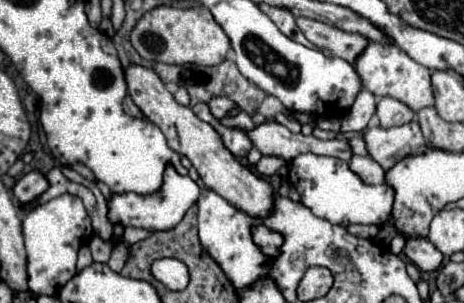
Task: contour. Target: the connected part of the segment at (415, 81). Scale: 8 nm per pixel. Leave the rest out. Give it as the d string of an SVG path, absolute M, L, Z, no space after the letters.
M370 41L366 45L366 49L356 57L354 69L362 81L362 87L368 89L376 97L384 97L384 95L394 97L394 99L406 103L414 113L418 113L424 107L434 105L434 93L432 93L432 85L430 85L432 71L428 67L416 63L414 59L410 59L396 45L380 45L380 43Z

